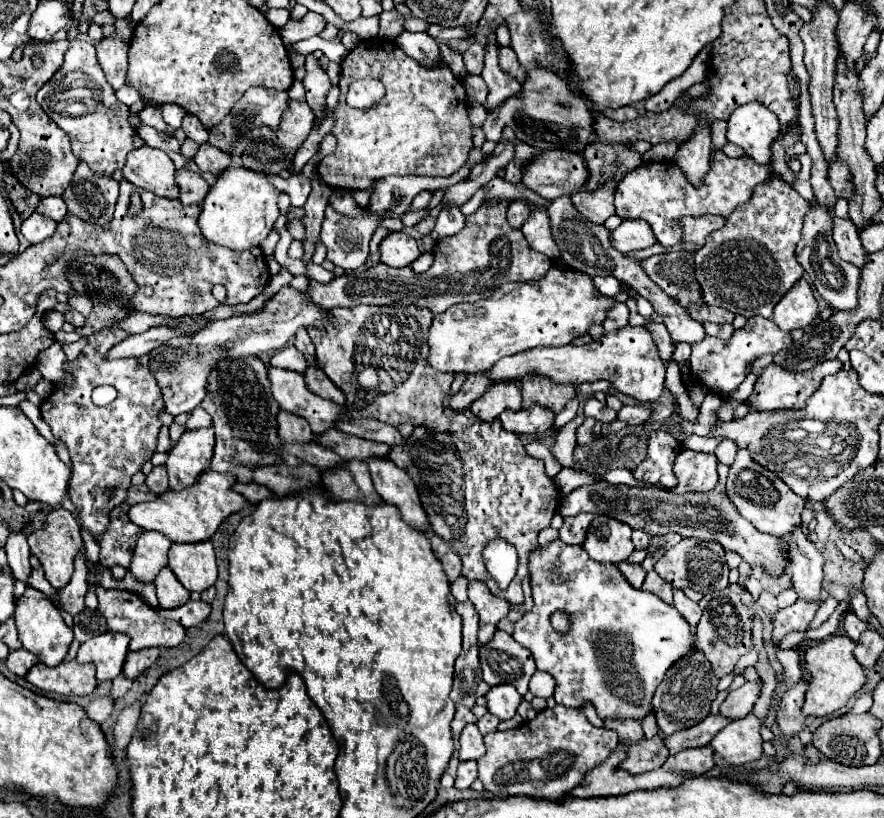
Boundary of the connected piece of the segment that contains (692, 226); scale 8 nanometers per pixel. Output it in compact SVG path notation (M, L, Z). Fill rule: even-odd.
M708 215L708 217L684 217L680 223L682 227L682 243L684 251L698 251L704 245L704 239L710 231L716 231L724 225L724 217Z

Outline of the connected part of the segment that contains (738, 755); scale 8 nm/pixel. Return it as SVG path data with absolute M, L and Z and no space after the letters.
M750 713L744 719L730 721L714 739L712 749L724 757L728 765L740 767L762 757L762 737L760 737L760 723Z

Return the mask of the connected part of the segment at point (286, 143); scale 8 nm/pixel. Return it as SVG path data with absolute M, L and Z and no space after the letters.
M288 99L288 107L282 113L282 123L280 129L276 133L272 133L270 129L254 129L250 133L246 133L246 137L242 137L236 143L236 153L232 153L234 161L240 163L242 167L252 167L254 171L260 173L278 173L282 169L286 169L286 165L290 163L290 159L294 157L296 149L304 143L304 139L310 135L312 131L312 121L314 121L314 111L310 109L310 105L306 101L296 101L296 99Z

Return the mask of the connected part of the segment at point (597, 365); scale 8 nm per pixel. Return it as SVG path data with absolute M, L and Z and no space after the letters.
M626 325L620 331L604 333L600 339L594 339L588 345L564 345L552 349L532 349L512 357L500 359L490 371L484 373L492 383L502 381L522 381L528 375L542 375L554 383L592 383L598 379L610 381L618 391L634 397L640 403L650 403L660 397L664 391L666 369L658 357L658 349L652 341L652 335L646 327Z

